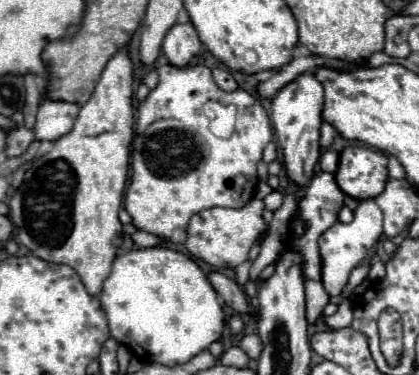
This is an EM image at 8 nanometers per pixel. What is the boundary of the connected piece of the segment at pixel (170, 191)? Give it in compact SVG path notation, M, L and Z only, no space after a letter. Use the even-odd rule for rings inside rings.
M161 65L157 73L159 73L157 87L151 89L149 95L137 107L139 135L135 127L133 151L130 155L130 179L132 180L125 191L125 209L139 231L145 231L161 237L163 241L181 245L185 243L185 237L187 237L187 223L195 213L209 207L239 209L239 207L245 207L255 197L255 187L259 183L257 163L261 161L265 145L273 139L273 127L267 117L267 111L263 109L257 97L253 97L245 89L235 89L233 93L225 93L215 85L211 77L211 69L207 69L205 65L191 65L183 69L173 65ZM209 99L217 99L223 105L237 107L237 125L229 139L219 139L209 131L207 117L203 113L203 105Z

